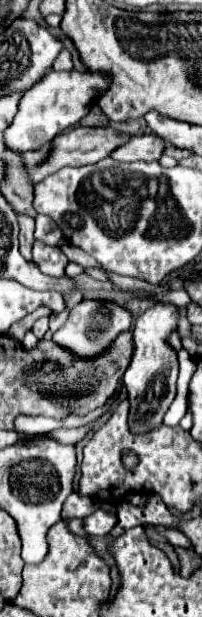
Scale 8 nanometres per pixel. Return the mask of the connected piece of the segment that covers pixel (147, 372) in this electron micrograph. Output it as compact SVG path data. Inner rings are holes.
M153 305L135 323L133 359L125 371L125 387L129 399L129 429L131 433L149 433L163 423L163 415L175 399L177 383L177 353L167 345L167 335L177 327L177 307L175 305Z

